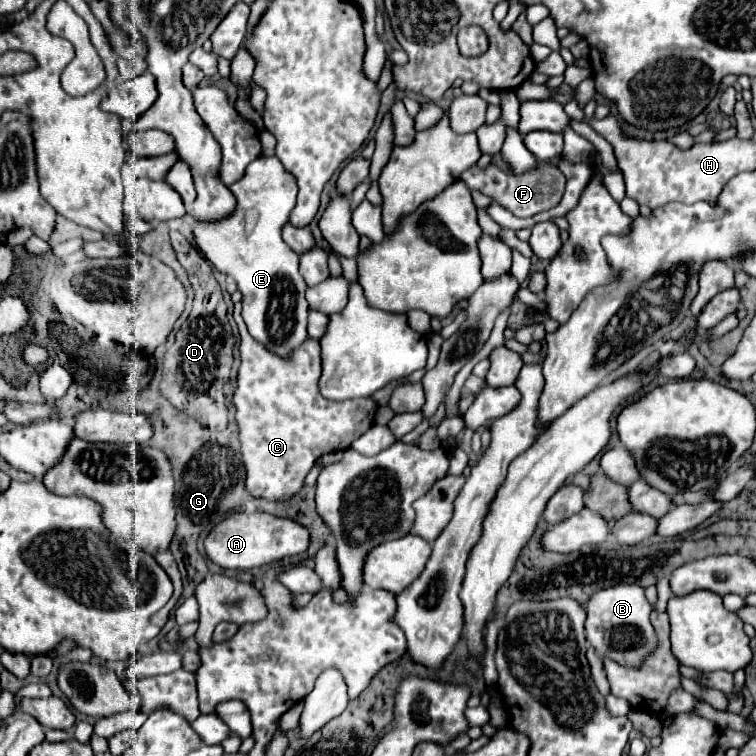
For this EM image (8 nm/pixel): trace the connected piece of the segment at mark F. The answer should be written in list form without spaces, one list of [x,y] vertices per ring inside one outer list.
[[[537,162],[535,168],[523,172],[523,174],[513,174],[513,172],[505,172],[495,164],[489,164],[487,168],[481,166],[471,166],[469,170],[465,170],[461,174],[461,180],[471,188],[471,190],[479,190],[485,196],[493,198],[499,206],[503,206],[505,210],[509,210],[513,216],[517,218],[531,218],[543,210],[555,208],[563,196],[565,190],[565,176],[563,172],[551,164],[551,162]]]

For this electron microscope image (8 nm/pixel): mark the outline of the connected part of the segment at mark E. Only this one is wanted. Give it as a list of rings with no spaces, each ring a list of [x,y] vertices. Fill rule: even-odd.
[[[257,158],[239,182],[229,188],[237,200],[235,210],[213,222],[195,222],[193,236],[197,248],[223,274],[235,278],[243,294],[243,318],[249,334],[277,354],[289,354],[307,338],[305,280],[299,272],[299,254],[281,238],[283,226],[295,208],[297,182],[283,164]]]

